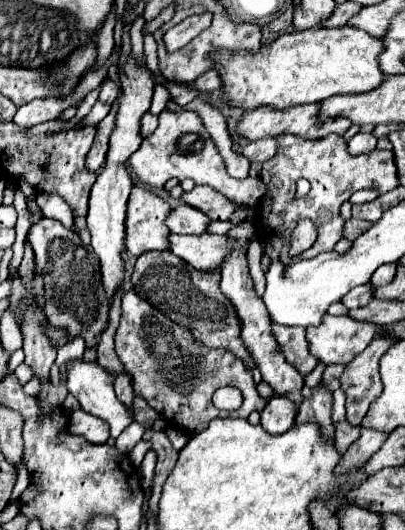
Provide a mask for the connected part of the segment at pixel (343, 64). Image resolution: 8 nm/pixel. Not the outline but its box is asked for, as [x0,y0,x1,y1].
[216,26,386,108]

